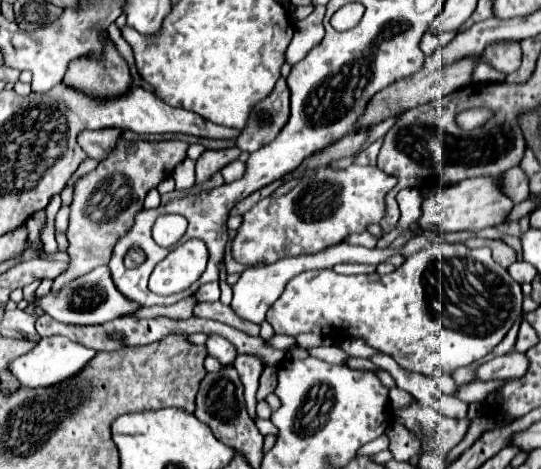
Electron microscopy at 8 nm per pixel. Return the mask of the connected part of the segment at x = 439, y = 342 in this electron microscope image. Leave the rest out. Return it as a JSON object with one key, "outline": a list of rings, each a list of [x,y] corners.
{"outline":[[[432,244],[414,252],[392,274],[358,274],[340,276],[334,270],[308,270],[284,288],[282,296],[272,304],[266,320],[276,334],[302,334],[314,332],[322,336],[364,338],[372,348],[390,354],[402,368],[420,372],[424,376],[450,374],[458,366],[468,366],[486,356],[512,328],[514,320],[522,314],[522,288],[508,270],[498,266],[490,250],[470,250],[464,244],[442,246],[442,258],[432,256]]]}

